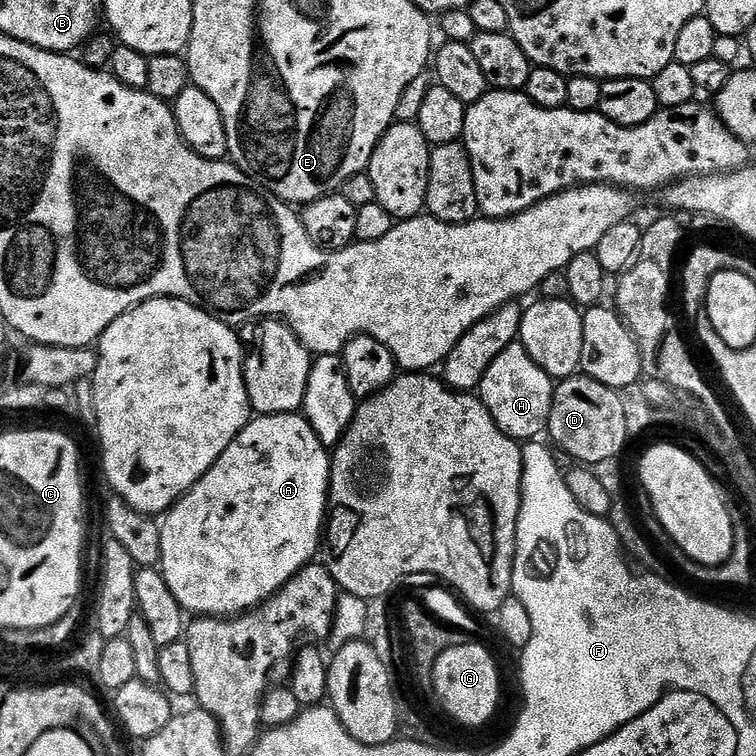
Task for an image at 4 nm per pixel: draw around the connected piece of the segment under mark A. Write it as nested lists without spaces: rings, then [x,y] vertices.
[[[300,414],[287,416],[261,416],[249,419],[248,425],[237,434],[234,442],[222,450],[218,462],[206,470],[206,474],[189,490],[183,498],[169,508],[162,520],[162,554],[159,571],[164,573],[166,586],[170,586],[170,594],[178,598],[180,607],[188,614],[199,614],[204,618],[231,618],[251,609],[260,607],[265,600],[271,600],[281,588],[294,579],[307,564],[313,563],[316,551],[321,551],[322,537],[326,532],[328,515],[328,487],[332,477],[332,458],[329,449],[320,441],[318,434],[311,428],[307,420]]]

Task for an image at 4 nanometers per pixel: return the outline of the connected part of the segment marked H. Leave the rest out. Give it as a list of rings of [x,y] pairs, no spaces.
[[[519,342],[506,346],[506,348],[494,358],[478,387],[478,395],[496,420],[496,425],[517,442],[531,441],[533,438],[539,437],[536,436],[539,432],[541,435],[541,433],[547,429],[553,391],[553,377],[548,376],[546,370],[542,370],[542,366],[538,366],[538,362],[534,362],[530,358],[530,354],[526,351],[524,345]]]

